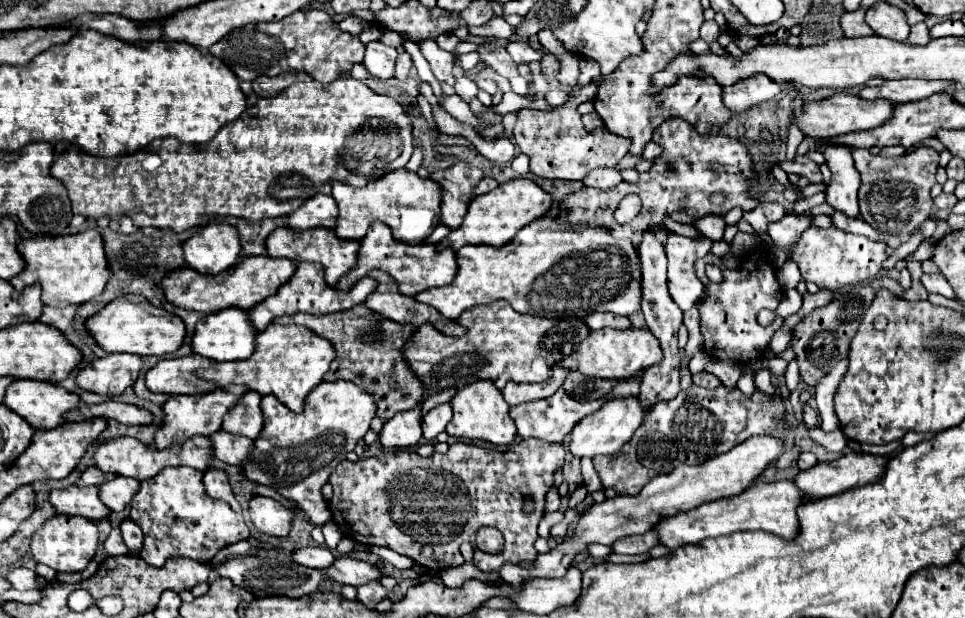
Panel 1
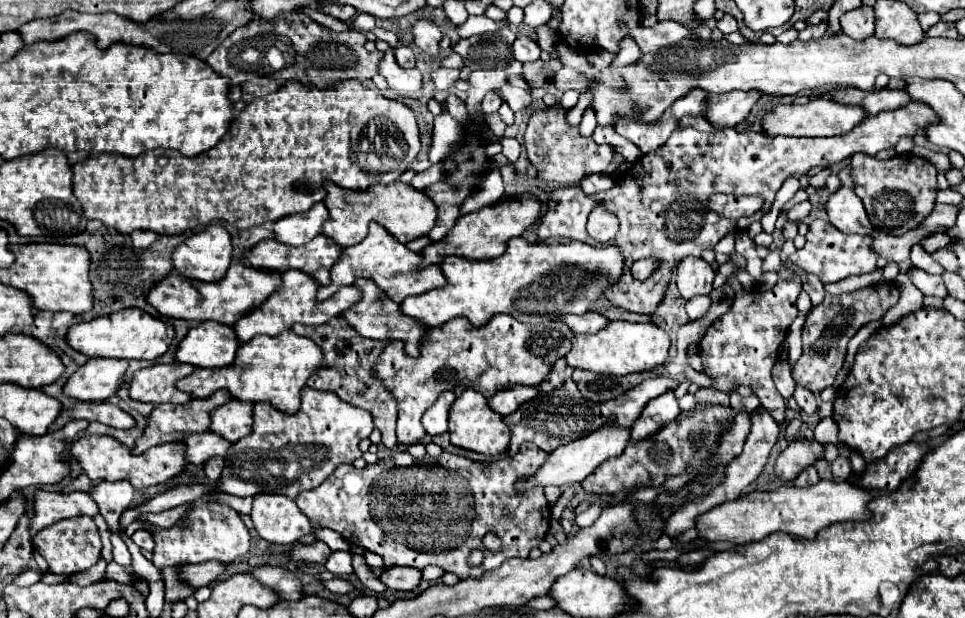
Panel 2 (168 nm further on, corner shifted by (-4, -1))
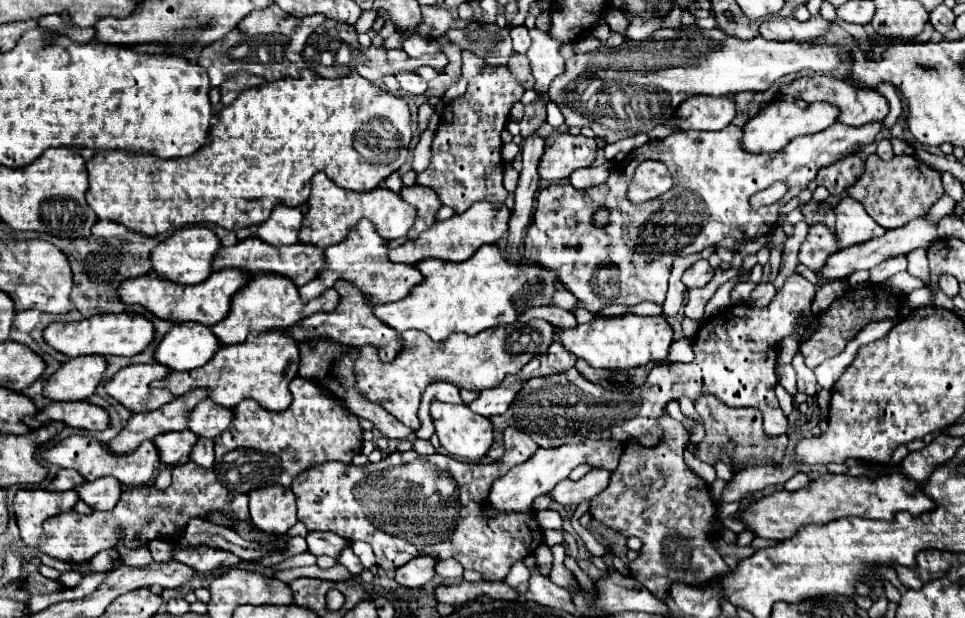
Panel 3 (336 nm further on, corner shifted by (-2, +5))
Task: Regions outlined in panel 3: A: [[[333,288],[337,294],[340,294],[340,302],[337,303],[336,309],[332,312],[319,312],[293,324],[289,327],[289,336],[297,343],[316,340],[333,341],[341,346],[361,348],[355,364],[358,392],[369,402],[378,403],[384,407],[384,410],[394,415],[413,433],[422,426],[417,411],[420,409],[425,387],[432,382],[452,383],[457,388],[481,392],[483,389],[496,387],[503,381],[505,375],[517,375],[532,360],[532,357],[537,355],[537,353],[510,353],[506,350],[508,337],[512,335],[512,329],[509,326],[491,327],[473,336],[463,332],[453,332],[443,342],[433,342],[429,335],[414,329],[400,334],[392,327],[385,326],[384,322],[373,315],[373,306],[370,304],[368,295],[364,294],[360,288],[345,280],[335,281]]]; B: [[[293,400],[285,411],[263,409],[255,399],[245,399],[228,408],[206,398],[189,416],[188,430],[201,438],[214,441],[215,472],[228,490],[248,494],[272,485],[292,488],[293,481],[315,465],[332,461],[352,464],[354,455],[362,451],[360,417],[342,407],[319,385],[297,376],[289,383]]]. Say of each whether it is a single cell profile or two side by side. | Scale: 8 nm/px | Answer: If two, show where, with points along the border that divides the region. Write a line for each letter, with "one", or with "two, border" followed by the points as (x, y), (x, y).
A: two, border (401, 334), (401, 349), (390, 361), (382, 361), (373, 345), (362, 345), (360, 347)
B: two, border (233, 408), (232, 419), (227, 428), (213, 440)

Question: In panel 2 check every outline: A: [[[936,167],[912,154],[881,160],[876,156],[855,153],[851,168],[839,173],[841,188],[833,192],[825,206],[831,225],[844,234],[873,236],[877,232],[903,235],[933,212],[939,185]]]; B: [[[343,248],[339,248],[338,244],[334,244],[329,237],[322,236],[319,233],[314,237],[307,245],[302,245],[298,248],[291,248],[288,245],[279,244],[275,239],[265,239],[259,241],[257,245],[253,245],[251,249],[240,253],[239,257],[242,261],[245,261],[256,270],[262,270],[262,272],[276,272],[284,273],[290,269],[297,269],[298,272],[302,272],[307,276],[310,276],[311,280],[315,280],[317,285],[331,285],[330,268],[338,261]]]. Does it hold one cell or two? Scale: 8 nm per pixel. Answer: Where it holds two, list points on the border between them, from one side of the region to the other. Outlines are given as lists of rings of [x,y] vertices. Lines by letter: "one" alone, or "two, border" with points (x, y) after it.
A: two, border (851, 168), (849, 174), (852, 190), (861, 201), (866, 216), (876, 232)
B: one

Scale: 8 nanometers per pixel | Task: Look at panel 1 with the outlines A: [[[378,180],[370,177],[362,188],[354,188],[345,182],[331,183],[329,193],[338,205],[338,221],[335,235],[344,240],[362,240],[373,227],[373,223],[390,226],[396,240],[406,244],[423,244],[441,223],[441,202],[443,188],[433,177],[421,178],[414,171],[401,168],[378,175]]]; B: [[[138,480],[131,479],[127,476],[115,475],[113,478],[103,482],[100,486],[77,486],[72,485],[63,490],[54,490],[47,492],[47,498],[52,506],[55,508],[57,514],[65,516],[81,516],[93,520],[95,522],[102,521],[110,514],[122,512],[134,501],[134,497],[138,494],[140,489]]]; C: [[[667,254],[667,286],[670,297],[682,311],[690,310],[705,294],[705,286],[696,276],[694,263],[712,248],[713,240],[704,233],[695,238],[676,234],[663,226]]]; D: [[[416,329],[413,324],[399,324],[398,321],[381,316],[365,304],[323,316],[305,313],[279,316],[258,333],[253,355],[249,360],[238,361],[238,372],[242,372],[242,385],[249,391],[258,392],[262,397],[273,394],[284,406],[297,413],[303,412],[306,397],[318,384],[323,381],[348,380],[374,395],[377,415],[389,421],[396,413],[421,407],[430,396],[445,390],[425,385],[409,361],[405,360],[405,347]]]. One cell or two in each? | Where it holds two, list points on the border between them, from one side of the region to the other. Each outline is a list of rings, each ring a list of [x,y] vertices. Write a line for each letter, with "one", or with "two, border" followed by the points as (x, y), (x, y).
A: one
B: two, border (99, 487), (98, 494), (100, 499), (112, 513)
C: one
D: two, border (272, 323), (305, 325), (333, 343), (336, 354), (323, 376), (323, 380)

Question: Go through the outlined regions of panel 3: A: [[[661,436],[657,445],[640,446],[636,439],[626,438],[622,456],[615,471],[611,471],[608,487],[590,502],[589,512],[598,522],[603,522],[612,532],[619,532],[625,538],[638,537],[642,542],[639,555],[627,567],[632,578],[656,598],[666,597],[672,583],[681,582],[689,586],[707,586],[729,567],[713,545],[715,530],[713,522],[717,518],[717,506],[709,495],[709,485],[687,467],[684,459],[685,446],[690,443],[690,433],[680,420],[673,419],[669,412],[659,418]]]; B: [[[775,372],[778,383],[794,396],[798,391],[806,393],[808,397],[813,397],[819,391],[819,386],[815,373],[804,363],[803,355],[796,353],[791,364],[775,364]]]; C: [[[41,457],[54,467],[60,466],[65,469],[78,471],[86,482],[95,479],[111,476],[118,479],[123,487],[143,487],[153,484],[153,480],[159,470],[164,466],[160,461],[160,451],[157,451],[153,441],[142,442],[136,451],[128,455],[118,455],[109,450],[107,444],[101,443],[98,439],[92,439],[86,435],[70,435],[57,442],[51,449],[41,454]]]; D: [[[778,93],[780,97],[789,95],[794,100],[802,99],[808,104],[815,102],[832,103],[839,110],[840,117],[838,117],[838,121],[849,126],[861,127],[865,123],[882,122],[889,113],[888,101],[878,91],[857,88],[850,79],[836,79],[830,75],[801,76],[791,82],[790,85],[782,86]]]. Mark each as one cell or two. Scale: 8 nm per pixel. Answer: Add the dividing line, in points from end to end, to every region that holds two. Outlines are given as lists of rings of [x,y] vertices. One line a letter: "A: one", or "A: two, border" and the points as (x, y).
A: one
B: two, border (791, 363), (796, 373), (797, 391)
C: one
D: one

